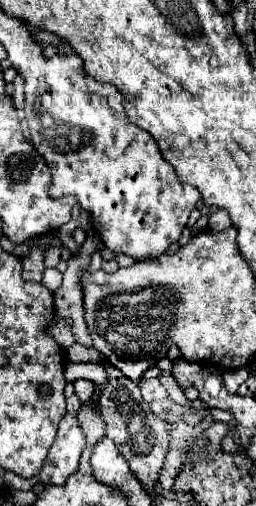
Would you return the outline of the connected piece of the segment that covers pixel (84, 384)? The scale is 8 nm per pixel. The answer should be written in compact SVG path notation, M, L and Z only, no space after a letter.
M78 379L78 381L74 383L74 387L76 387L76 395L78 395L78 399L80 399L82 403L88 403L88 401L92 399L92 393L94 393L92 381L88 381L88 379Z

